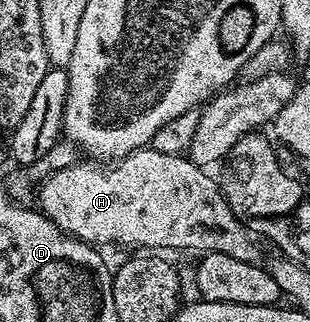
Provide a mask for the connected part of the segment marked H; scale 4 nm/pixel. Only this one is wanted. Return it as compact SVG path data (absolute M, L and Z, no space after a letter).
M142 148L129 154L126 158L114 161L109 165L89 164L93 166L83 166L84 164L76 164L71 167L56 170L48 179L41 183L39 191L41 191L41 203L39 209L41 213L50 218L58 228L65 234L69 234L73 238L78 238L80 242L88 242L94 248L106 248L105 246L146 246L149 252L169 252L165 250L197 250L196 252L223 252L227 256L231 256L235 260L243 260L244 262L258 261L257 250L253 247L255 241L254 235L246 229L244 223L234 216L233 210L227 204L227 200L221 195L220 185L206 172L202 167L196 166L195 163L189 161L188 157L181 154L164 154L152 148Z

